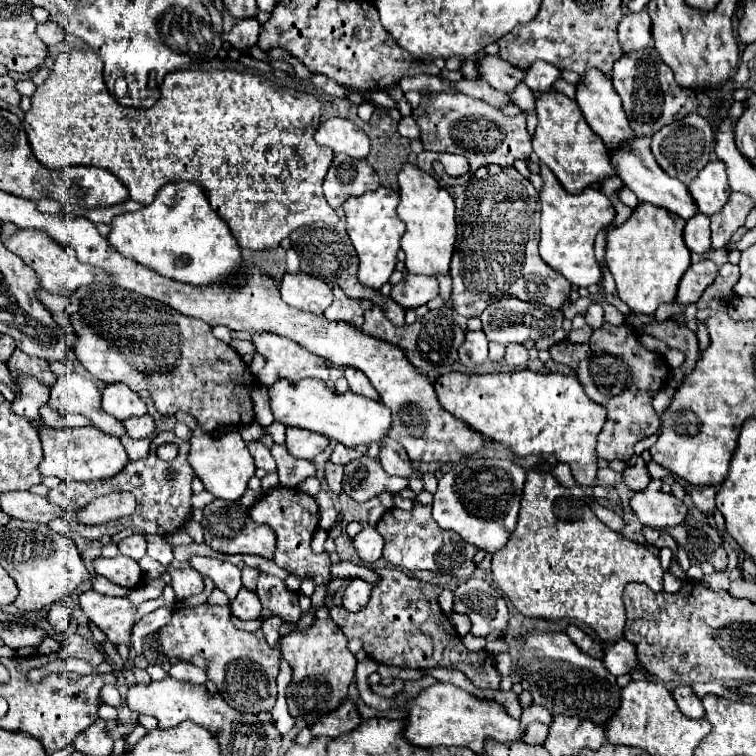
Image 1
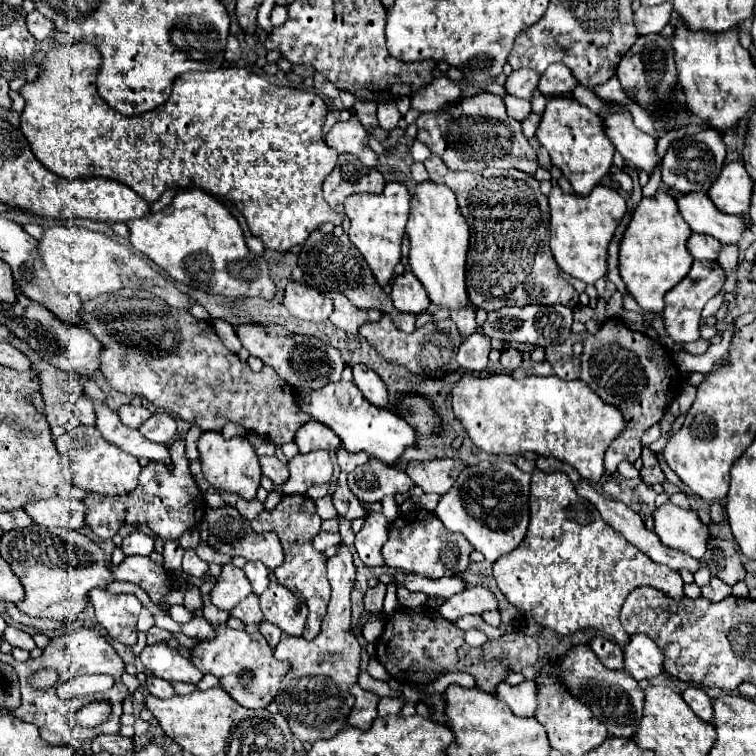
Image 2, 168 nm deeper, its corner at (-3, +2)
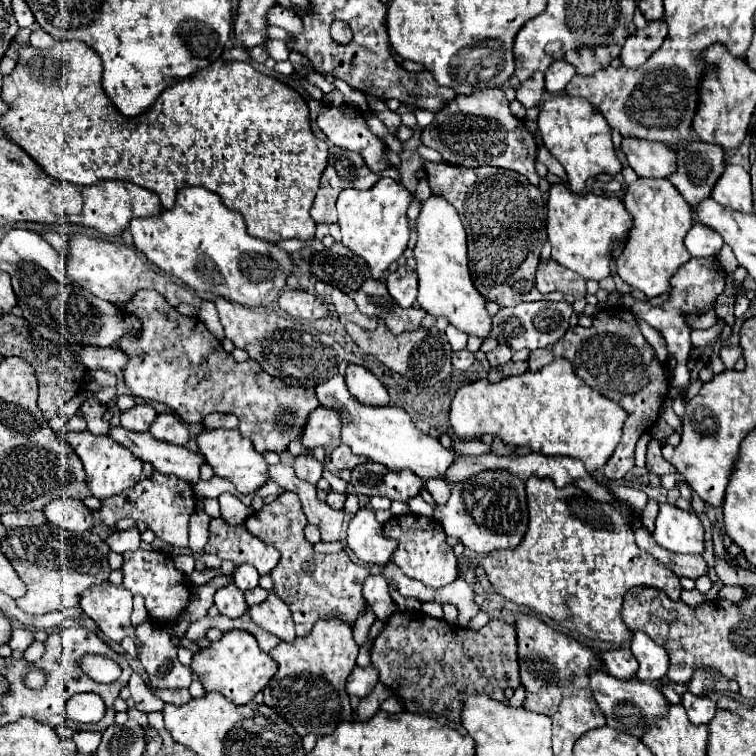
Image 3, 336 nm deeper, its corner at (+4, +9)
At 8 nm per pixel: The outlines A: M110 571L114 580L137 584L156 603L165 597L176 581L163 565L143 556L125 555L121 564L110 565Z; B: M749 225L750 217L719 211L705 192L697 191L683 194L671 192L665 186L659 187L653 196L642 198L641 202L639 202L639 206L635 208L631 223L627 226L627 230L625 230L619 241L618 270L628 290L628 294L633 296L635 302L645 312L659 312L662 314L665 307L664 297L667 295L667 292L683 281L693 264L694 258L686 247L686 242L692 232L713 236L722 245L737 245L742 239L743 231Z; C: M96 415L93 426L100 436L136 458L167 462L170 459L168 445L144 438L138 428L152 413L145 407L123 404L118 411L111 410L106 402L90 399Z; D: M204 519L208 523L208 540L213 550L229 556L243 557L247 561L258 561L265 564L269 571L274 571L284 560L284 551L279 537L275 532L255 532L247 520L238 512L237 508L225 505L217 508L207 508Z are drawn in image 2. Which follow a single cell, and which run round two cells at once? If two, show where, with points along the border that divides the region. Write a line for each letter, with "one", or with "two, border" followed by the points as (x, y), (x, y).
A: one
B: two, border (672, 192), (671, 195), (678, 209), (678, 214), (692, 231)
C: two, border (118, 411), (117, 415), (125, 426), (137, 429)
D: one

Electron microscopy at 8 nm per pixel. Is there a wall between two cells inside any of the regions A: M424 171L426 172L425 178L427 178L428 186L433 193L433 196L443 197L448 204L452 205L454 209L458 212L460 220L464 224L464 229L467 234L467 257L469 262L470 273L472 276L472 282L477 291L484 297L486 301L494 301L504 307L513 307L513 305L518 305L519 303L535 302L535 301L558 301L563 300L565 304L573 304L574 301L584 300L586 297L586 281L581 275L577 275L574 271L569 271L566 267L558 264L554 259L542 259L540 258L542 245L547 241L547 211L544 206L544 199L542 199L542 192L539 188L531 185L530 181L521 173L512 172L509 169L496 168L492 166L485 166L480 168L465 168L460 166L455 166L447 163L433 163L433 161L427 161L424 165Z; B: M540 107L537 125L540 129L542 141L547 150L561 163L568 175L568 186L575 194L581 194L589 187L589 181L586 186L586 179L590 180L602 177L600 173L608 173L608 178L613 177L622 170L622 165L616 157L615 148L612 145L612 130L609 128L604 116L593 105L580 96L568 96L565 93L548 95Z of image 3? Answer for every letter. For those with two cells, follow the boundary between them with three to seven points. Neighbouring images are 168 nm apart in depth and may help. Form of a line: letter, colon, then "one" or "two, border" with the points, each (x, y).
A: two, border (541, 260), (536, 267), (535, 286), (541, 292), (560, 291), (563, 299)
B: one

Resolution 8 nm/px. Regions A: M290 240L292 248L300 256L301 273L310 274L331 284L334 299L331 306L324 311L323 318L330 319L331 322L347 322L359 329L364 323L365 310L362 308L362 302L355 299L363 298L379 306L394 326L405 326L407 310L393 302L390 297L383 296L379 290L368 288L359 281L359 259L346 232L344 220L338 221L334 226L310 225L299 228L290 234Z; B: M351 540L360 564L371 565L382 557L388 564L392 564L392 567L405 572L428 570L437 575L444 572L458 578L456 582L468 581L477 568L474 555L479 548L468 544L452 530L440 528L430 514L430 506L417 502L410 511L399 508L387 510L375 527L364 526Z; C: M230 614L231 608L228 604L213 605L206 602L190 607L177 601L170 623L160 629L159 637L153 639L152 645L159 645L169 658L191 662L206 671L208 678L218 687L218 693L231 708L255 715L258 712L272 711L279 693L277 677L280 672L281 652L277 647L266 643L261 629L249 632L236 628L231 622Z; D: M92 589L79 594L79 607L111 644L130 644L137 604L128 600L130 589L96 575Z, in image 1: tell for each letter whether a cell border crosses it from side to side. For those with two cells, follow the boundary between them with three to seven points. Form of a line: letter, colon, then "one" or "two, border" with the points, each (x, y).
A: two, border (331, 285), (336, 284), (348, 296), (354, 299)
B: two, border (375, 526), (383, 539), (382, 556)
C: one
D: two, border (92, 589), (106, 595), (127, 597)

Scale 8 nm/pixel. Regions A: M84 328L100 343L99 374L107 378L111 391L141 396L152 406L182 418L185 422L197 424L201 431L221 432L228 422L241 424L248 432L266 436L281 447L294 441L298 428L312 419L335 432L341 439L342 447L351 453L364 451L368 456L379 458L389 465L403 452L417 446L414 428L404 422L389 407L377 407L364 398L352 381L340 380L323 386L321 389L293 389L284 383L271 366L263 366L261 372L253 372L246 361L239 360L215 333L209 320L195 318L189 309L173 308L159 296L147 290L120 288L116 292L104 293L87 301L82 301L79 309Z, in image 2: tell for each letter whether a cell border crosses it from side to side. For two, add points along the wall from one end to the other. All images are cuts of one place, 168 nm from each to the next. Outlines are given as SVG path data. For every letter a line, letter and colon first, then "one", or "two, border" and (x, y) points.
A: two, border (294, 389), (294, 402), (310, 418)

